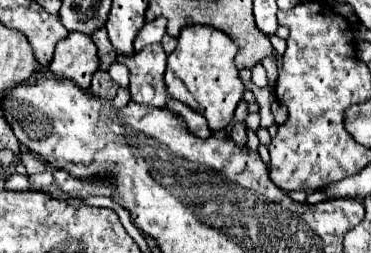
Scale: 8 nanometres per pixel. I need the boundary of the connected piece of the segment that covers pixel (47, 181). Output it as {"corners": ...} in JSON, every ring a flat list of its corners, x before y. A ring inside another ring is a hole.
{"corners":[[50,171,30,176,31,189,33,190,42,190,53,182,53,174]]}

